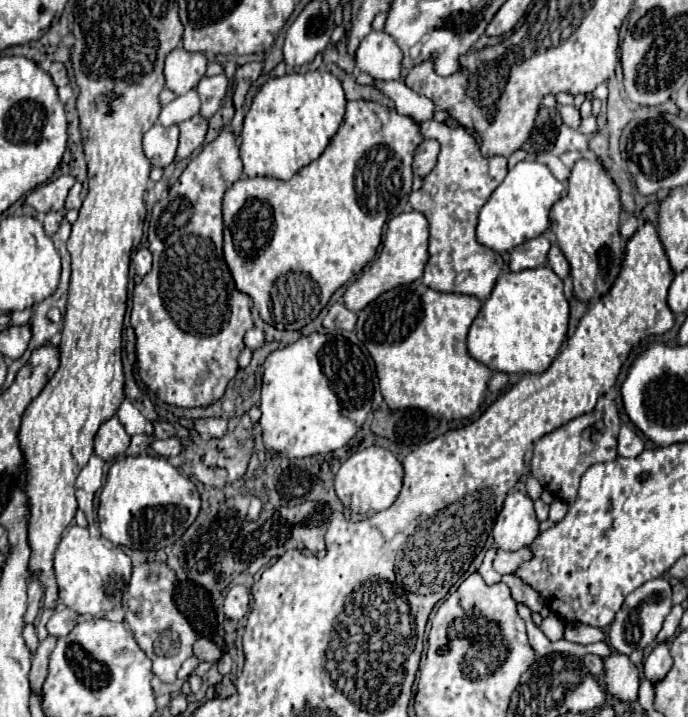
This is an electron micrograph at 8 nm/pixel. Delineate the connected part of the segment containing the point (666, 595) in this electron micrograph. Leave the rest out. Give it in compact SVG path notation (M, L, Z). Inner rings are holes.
M664 578L650 580L638 590L630 592L622 608L616 612L614 622L610 624L610 632L608 632L610 646L620 654L632 654L636 648L644 650L658 636L664 618L670 614L670 608L672 608L672 588Z

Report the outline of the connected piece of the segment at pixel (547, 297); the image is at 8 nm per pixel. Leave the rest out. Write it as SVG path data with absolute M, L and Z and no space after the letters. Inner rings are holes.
M538 266L522 272L508 272L508 274L500 274L496 286L492 288L492 294L482 304L482 310L478 312L476 320L470 326L468 352L478 362L486 364L490 370L498 370L506 374L518 374L518 372L540 374L556 358L566 338L566 330L568 330L568 302L564 298L562 280L552 270L548 270L548 266Z

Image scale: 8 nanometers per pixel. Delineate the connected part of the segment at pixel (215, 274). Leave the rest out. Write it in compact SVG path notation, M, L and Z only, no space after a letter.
M224 128L214 142L204 146L202 152L196 158L192 158L192 162L180 174L176 184L170 188L168 196L164 200L160 200L158 204L154 204L154 208L152 208L152 218L150 218L150 228L148 228L148 242L150 242L150 252L154 256L154 262L152 262L152 270L134 288L134 298L132 298L134 306L132 306L130 324L132 324L134 332L136 332L136 362L138 362L140 380L146 384L146 388L150 392L154 392L166 404L174 404L174 406L182 406L182 408L196 408L196 406L206 408L206 406L214 404L218 398L222 398L228 382L234 378L234 374L238 370L236 360L238 360L238 354L244 350L244 334L254 326L252 314L250 314L252 300L250 300L248 294L240 292L234 286L232 274L230 274L230 270L226 266L226 260L224 260L224 254L222 254L222 196L224 196L226 188L230 188L240 176L242 176L242 160L238 156L236 138L234 138L234 134L228 128Z

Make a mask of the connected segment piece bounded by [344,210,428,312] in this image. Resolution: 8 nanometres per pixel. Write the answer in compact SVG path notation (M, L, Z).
M412 210L412 212L394 216L388 222L386 238L382 242L382 252L378 254L378 258L374 258L374 262L368 266L368 270L364 270L346 288L344 306L350 308L352 312L360 312L366 304L376 300L380 294L384 294L396 286L404 286L404 284L418 280L424 272L426 262L428 262L428 220L424 218L424 214Z

